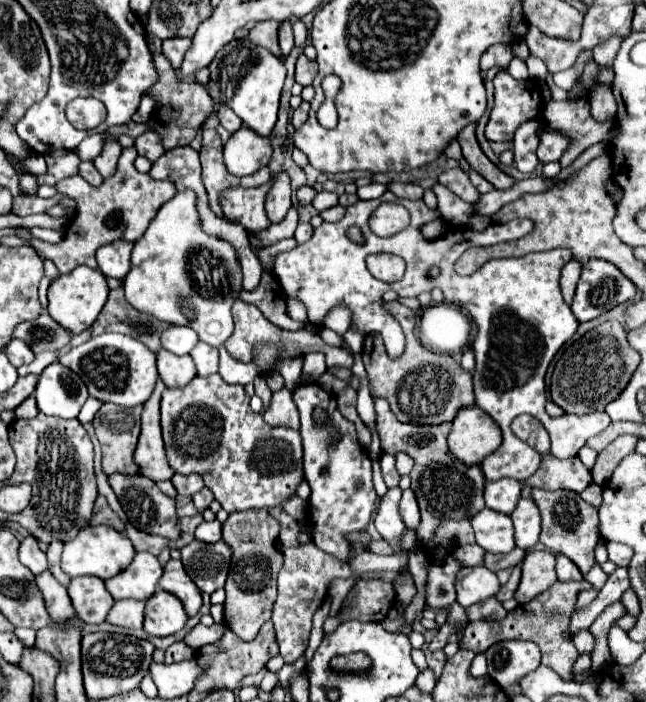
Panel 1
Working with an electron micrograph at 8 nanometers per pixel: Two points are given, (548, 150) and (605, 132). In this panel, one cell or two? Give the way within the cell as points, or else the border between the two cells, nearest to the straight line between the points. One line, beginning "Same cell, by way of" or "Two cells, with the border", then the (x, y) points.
Two cells, with the border (547, 124), (555, 130), (564, 132), (571, 139), (569, 149), (561, 156), (559, 161)

